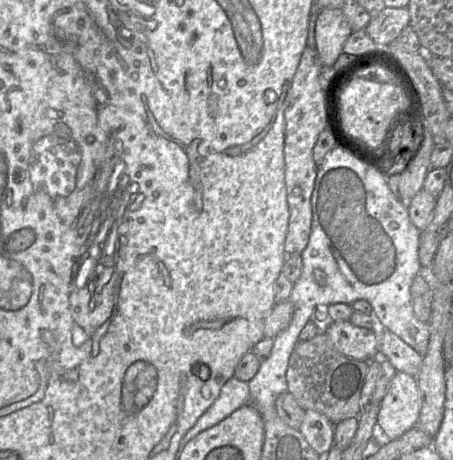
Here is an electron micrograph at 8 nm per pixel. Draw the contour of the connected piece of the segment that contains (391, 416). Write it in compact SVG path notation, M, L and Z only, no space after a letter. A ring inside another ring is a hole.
M396 372L377 415L377 424L384 436L392 441L416 426L420 406L421 396L416 377Z

